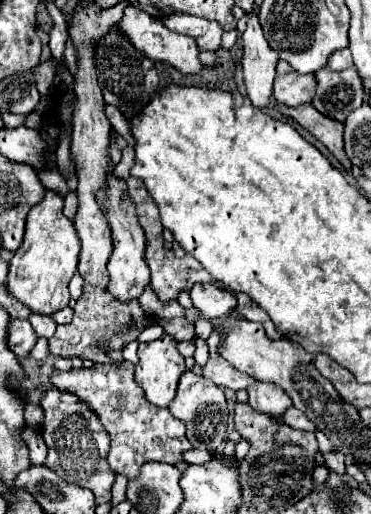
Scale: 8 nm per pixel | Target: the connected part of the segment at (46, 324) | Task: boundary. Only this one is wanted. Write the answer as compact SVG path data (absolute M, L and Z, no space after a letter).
M31 314L27 318L31 322L31 326L37 330L37 336L43 336L43 338L51 338L51 334L55 334L55 328L57 324L51 320L51 316L39 316L39 314Z

